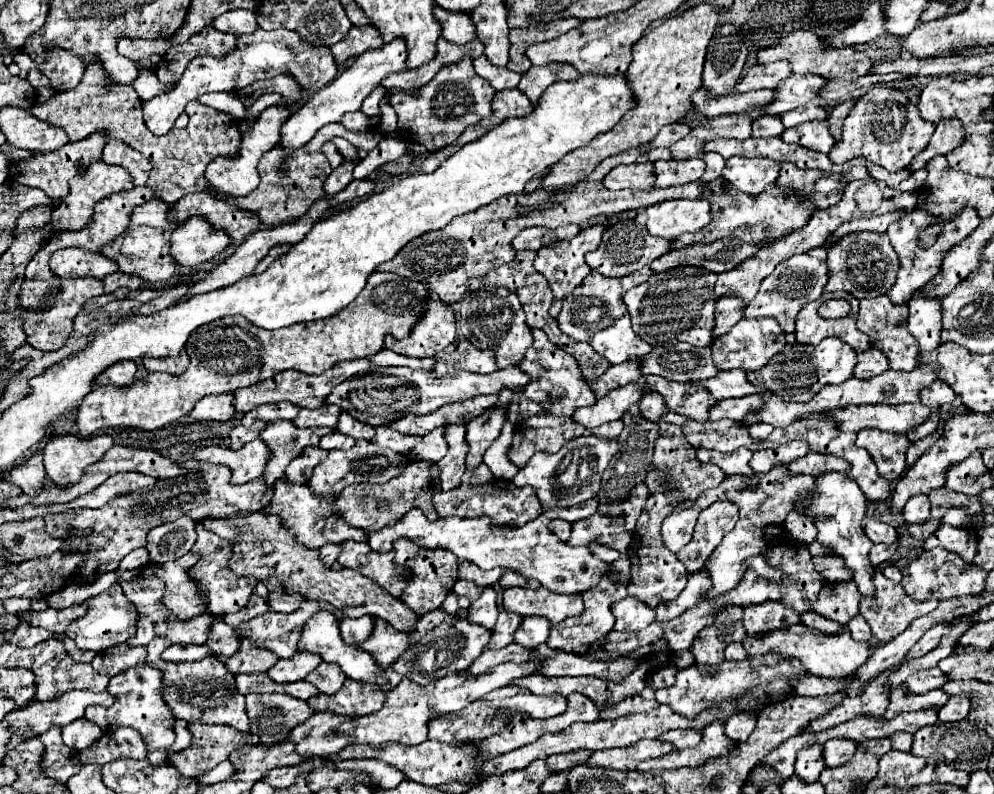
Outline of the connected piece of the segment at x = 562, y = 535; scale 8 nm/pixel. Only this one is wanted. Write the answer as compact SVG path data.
M553 520L551 524L549 524L549 530L559 538L559 540L569 540L569 536L571 536L571 524L569 522L565 522L565 520Z

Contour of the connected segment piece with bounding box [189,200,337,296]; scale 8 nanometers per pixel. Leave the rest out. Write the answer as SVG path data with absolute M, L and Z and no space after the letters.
M321 200L321 202L317 202L315 206L313 206L313 210L309 210L301 220L293 220L293 222L287 222L287 224L279 224L279 226L273 226L273 228L261 228L261 230L257 230L257 232L253 232L243 244L239 244L237 246L237 250L223 262L223 264L219 264L219 266L215 266L209 274L205 272L195 284L193 284L193 288L189 290L189 296L195 296L195 294L201 294L201 292L211 292L211 290L217 290L217 288L223 288L223 286L229 286L229 284L233 284L233 282L237 282L237 280L241 280L243 276L249 276L249 274L253 274L253 270L255 270L255 266L257 266L257 262L269 252L269 248L271 246L277 246L277 244L283 244L283 242L287 242L287 244L297 244L297 240L301 240L301 236L305 234L305 232L309 232L309 228L311 228L311 224L313 222L317 222L317 220L321 220L323 216L327 216L327 212L329 212L329 208L337 208L337 204L329 204L327 200Z

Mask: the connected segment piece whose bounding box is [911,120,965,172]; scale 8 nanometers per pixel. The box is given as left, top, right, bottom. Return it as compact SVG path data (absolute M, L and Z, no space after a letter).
M941 120L941 122L937 124L937 128L935 128L935 132L933 132L929 144L927 144L927 148L913 158L913 162L911 162L911 172L925 168L927 162L929 162L933 156L937 156L937 154L947 154L947 152L951 152L953 148L957 148L957 144L963 140L963 136L965 136L965 134L963 134L961 124L957 124L955 120Z

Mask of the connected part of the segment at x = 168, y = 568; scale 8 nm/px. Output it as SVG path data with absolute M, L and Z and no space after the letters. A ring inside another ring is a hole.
M189 552L187 556L181 556L177 560L153 564L155 576L165 582L165 594L161 598L161 604L183 622L205 612L205 600L201 600L201 592L197 592L197 586L187 576L187 570L195 562L197 556Z

